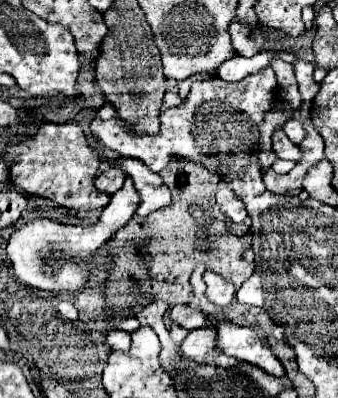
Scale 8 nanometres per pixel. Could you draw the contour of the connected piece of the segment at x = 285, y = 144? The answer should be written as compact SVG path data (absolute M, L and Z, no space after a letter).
M280 125L274 135L272 135L272 151L276 153L276 157L280 159L300 159L300 151L298 145L294 145L286 133L284 133L284 125Z

